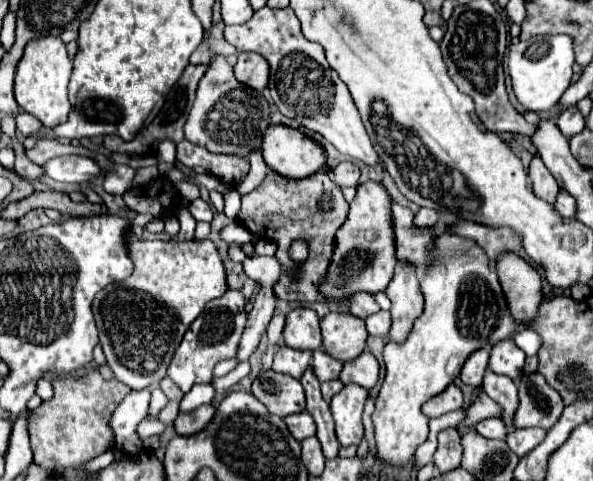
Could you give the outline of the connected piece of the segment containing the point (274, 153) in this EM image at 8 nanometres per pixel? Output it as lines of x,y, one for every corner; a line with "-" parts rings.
270,125
262,137
262,155
270,169
288,179
304,179
326,165
324,147
286,125

